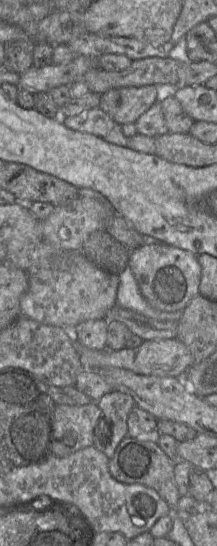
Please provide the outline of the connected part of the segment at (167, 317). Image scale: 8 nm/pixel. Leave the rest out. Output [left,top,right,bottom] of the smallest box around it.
[116,265,181,321]

